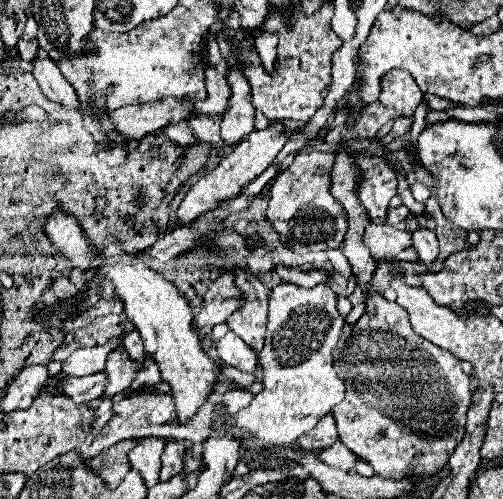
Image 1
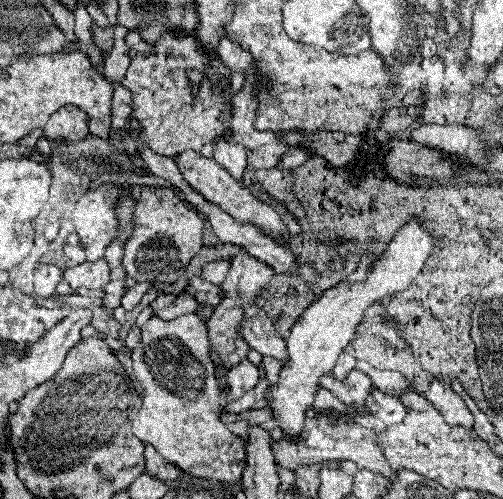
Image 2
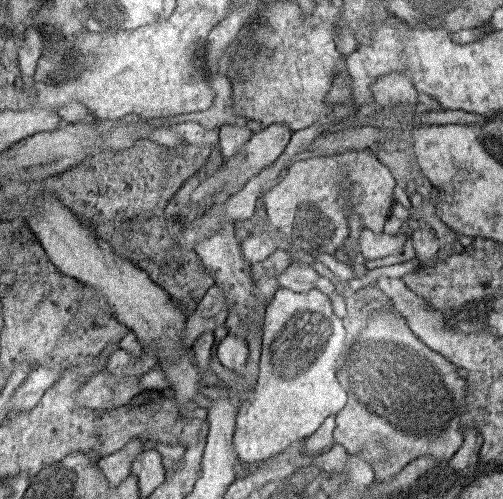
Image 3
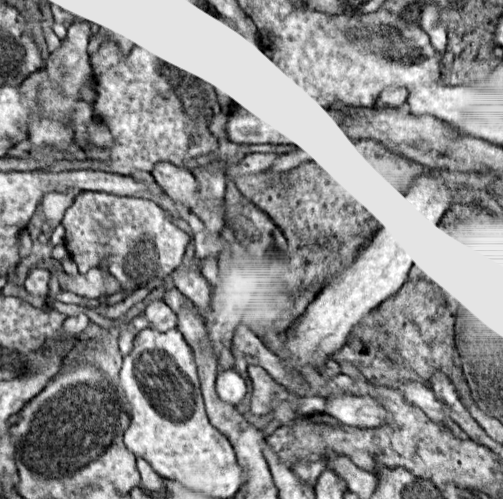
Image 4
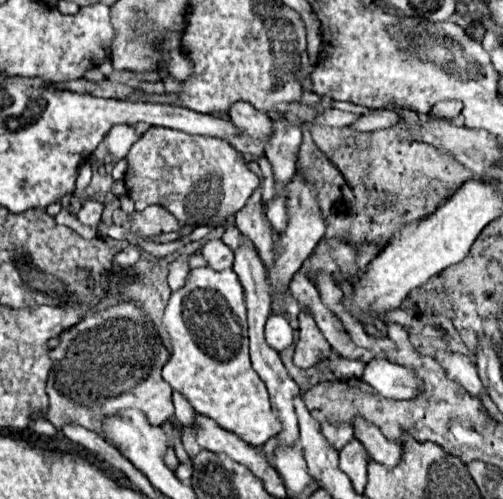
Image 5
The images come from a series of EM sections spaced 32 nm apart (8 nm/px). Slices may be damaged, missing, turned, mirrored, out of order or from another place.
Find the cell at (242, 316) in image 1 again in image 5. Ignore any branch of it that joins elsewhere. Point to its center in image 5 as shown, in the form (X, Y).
(307, 227)

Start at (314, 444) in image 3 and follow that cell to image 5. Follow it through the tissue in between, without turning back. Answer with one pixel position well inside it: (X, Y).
(185, 411)

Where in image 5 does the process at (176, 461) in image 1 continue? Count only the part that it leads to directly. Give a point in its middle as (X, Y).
(340, 435)

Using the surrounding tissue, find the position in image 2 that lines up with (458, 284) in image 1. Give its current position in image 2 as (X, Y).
(15, 324)

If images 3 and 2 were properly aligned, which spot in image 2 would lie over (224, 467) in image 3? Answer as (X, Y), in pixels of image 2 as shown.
(257, 489)

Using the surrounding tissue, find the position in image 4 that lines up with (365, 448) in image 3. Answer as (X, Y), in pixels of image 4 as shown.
(110, 492)

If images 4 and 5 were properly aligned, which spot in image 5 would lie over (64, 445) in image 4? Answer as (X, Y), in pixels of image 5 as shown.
(98, 375)

